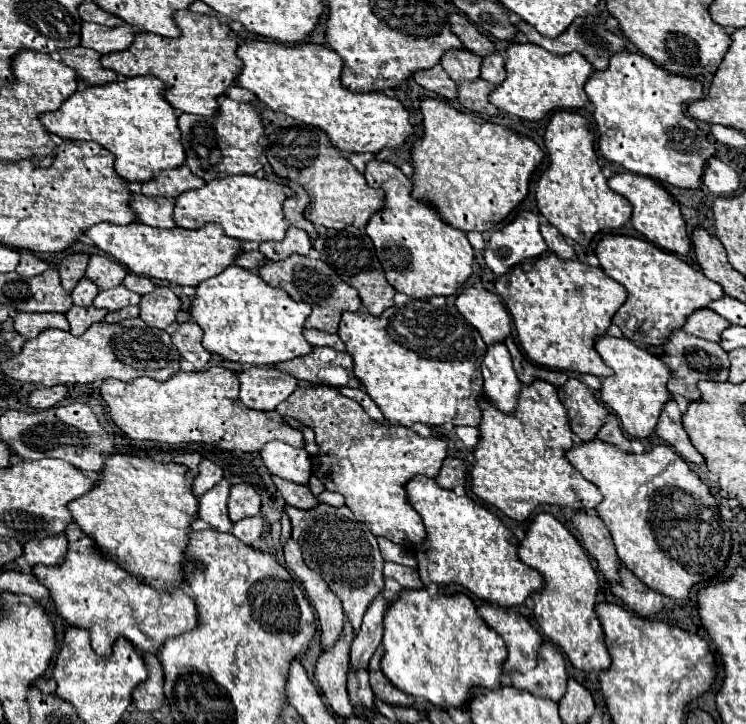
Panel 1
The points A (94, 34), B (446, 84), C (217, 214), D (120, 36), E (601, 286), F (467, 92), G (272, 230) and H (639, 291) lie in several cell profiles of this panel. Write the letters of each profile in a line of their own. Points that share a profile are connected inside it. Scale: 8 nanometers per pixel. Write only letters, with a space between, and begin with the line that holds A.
A D
B
C G
E
F
H

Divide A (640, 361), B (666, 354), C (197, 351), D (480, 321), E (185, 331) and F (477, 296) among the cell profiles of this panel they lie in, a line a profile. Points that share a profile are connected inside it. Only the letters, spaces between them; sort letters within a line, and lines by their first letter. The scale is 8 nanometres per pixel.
A
B
C E
D F

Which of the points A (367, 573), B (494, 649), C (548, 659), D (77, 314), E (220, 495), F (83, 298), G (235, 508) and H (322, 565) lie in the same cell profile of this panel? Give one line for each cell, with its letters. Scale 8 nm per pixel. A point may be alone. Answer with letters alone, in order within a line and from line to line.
A H
B
C
D
E
F
G

